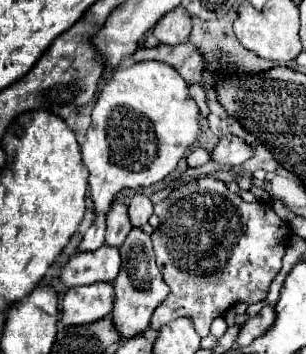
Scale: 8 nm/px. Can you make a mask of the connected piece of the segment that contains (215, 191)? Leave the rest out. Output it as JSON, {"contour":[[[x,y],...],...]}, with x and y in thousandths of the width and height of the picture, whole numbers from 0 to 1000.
{"contour":[[[660,497],[621,520],[575,531],[542,565],[516,571],[503,582],[503,605],[523,616],[523,633],[497,655],[497,689],[510,746],[536,780],[536,797],[556,808],[556,836],[503,876],[490,915],[497,932],[523,932],[536,915],[608,893],[634,904],[647,949],[667,955],[686,944],[693,904],[745,881],[765,859],[830,859],[869,847],[876,814],[908,763],[922,757],[922,729],[948,678],[941,627],[915,621],[882,588],[882,576],[856,576],[843,565],[810,576],[778,548],[758,548],[725,508]]]}

